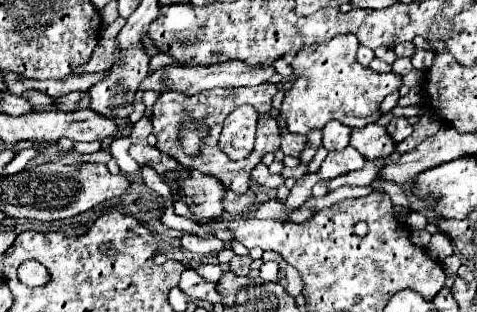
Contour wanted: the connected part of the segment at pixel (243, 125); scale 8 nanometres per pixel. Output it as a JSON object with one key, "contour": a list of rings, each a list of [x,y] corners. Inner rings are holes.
{"contour":[[[252,106],[236,108],[226,120],[220,134],[220,148],[232,158],[242,160],[254,148],[258,112]]]}

